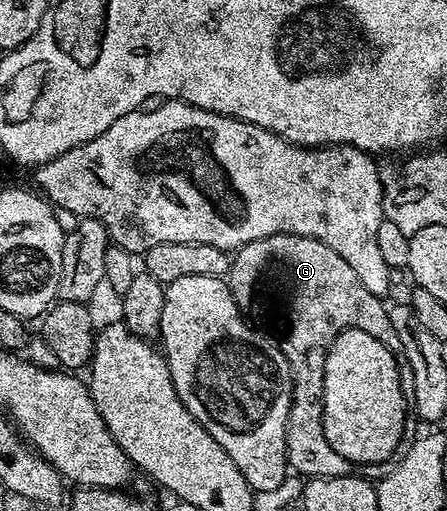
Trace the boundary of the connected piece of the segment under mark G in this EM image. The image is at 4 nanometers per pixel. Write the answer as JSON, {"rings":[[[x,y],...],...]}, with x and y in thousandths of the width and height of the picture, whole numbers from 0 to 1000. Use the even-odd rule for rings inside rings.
{"rings":[[[602,460],[530,485],[515,511],[510,560],[544,613],[597,593],[613,630],[611,654],[640,648],[626,677],[649,716],[651,793],[638,859],[647,916],[685,937],[785,928],[785,904],[738,875],[716,830],[711,759],[720,753],[723,710],[745,663],[783,640],[832,654],[881,697],[897,697],[895,659],[877,644],[866,595],[805,558],[787,519],[752,487],[678,460]]]}

